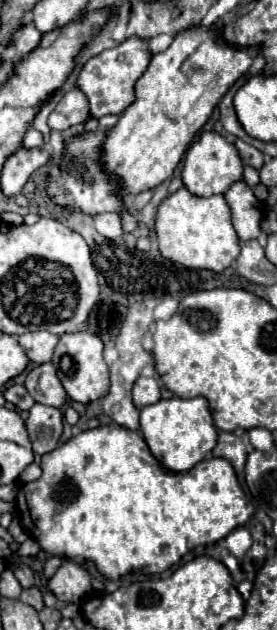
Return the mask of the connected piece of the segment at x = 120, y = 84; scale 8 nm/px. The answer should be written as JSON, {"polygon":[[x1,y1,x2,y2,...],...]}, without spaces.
{"polygon":[[130,36,116,48,104,50,102,54,90,58,78,76,78,88,90,100,90,114,94,118,102,118,106,114,122,114,134,102,134,86,146,72,150,60,152,52,148,50,148,40,138,36]]}

